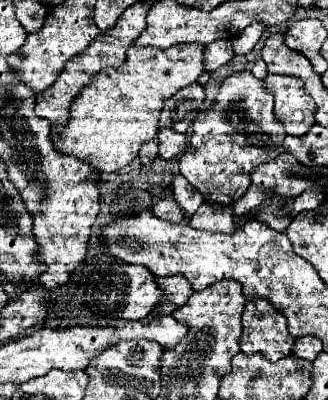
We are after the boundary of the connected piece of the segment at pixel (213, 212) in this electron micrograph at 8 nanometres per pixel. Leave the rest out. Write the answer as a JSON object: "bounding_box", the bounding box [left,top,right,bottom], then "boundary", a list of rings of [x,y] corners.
{"bounding_box":[190,202,236,234],"boundary":[[[202,202],[196,214],[190,218],[190,226],[208,232],[226,232],[226,234],[236,230],[232,208],[214,202]]]}

